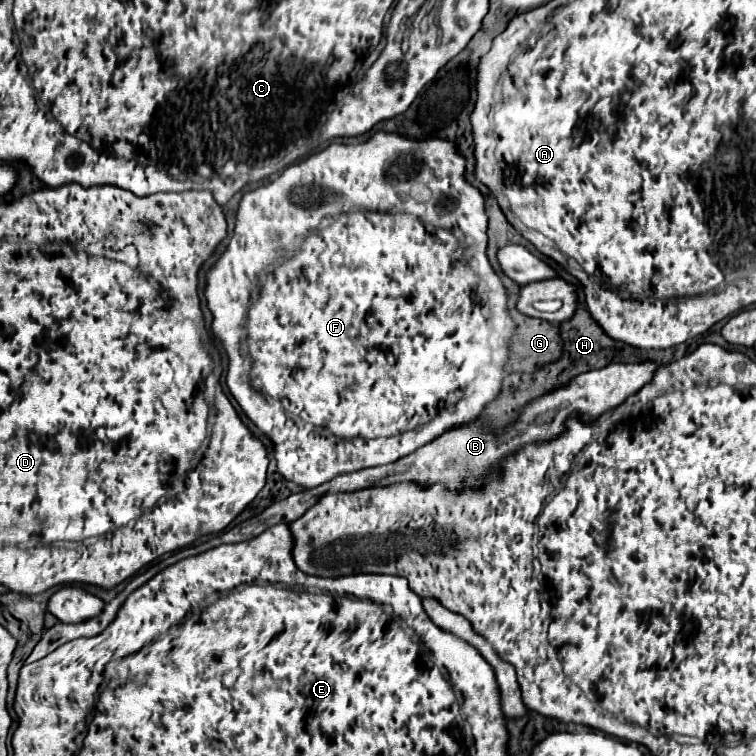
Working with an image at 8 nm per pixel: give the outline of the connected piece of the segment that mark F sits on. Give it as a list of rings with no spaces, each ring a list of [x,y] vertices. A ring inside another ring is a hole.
[[[376,131],[364,143],[356,145],[332,143],[322,151],[310,153],[308,157],[304,157],[304,161],[287,167],[278,179],[270,181],[268,185],[246,191],[240,199],[240,209],[236,213],[232,239],[226,251],[216,259],[216,263],[206,273],[204,297],[214,317],[212,333],[220,339],[228,355],[227,386],[238,405],[242,407],[244,415],[272,441],[274,445],[272,455],[276,459],[278,473],[286,481],[292,481],[296,485],[322,485],[342,473],[352,473],[358,469],[396,461],[398,457],[404,457],[406,453],[412,453],[414,449],[434,441],[452,427],[460,427],[474,421],[478,413],[482,413],[484,407],[496,399],[501,391],[505,377],[504,366],[507,362],[502,358],[510,353],[510,343],[512,337],[516,335],[516,323],[508,309],[506,287],[502,285],[502,279],[492,269],[486,255],[488,213],[486,209],[482,209],[482,205],[422,205],[422,217],[418,217],[418,213],[410,213],[410,209],[394,205],[394,201],[412,201],[410,187],[416,183],[422,183],[432,191],[430,201],[484,201],[484,195],[466,181],[466,157],[460,155],[456,143],[440,137],[428,137],[418,141],[398,131]],[[306,223],[310,225],[310,233],[300,237],[302,241],[298,253],[292,257],[284,257],[282,263],[276,265],[272,273],[266,273],[276,259],[276,251],[286,251],[296,247],[296,237],[298,237],[296,233],[302,227],[306,227]],[[454,229],[470,229],[470,233],[454,233]]]

